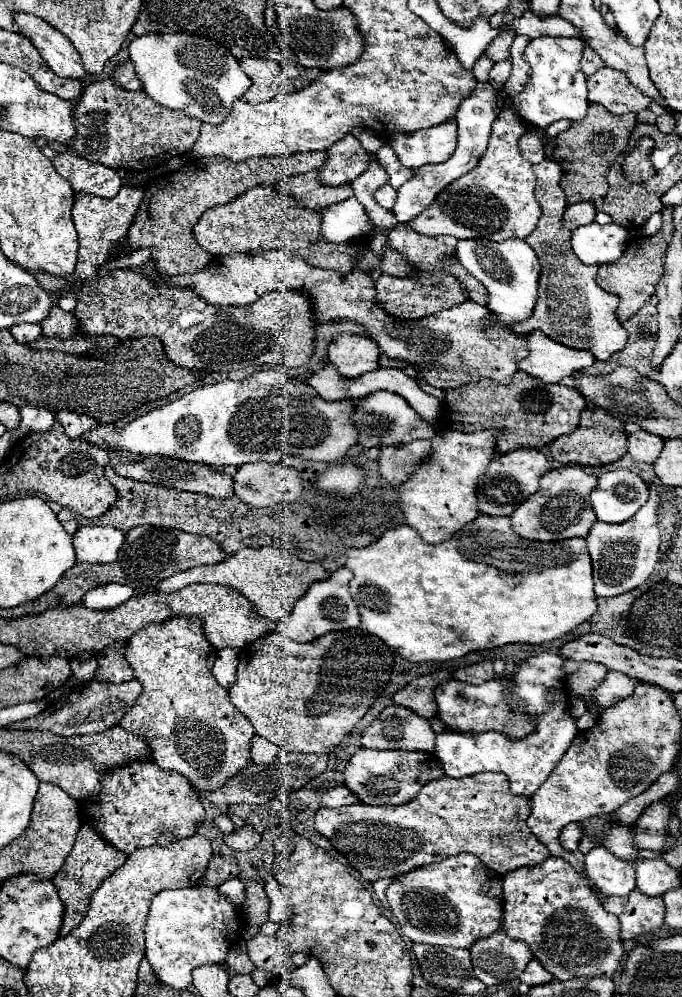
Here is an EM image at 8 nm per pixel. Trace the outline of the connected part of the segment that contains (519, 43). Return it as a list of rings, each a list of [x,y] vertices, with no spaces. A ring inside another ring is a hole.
[[[518,35],[516,39],[514,39],[514,43],[512,43],[512,47],[510,47],[510,51],[512,51],[512,55],[510,55],[510,61],[512,61],[512,75],[510,75],[510,79],[506,81],[506,85],[504,85],[504,93],[506,95],[518,95],[522,89],[524,89],[524,85],[528,83],[528,77],[530,77],[530,65],[526,63],[526,59],[524,59],[524,47],[530,43],[532,39],[530,37],[526,37],[526,35]]]

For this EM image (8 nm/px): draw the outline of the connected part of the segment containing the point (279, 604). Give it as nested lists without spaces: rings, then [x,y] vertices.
[[[246,547],[246,549],[240,549],[236,555],[228,557],[226,561],[214,563],[214,565],[198,565],[188,571],[176,573],[176,575],[164,579],[156,589],[158,591],[178,591],[192,583],[228,585],[228,587],[234,587],[236,591],[244,593],[252,601],[252,605],[260,617],[280,621],[294,609],[294,603],[308,591],[308,587],[314,581],[324,581],[328,577],[330,577],[330,573],[320,563],[300,561],[300,559],[288,555],[286,551],[282,551],[280,547],[278,549],[276,547],[260,547],[260,549]]]

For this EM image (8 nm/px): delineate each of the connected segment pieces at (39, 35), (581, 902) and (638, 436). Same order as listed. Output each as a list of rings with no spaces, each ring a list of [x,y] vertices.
[[[18,13],[14,15],[14,21],[20,27],[22,35],[32,41],[32,45],[40,51],[42,59],[48,63],[48,67],[52,67],[58,77],[78,81],[88,79],[78,51],[60,31],[52,29],[52,25],[48,25],[46,21],[40,21],[40,17],[32,15]]]
[[[550,857],[536,867],[520,867],[504,877],[504,933],[512,939],[524,941],[532,955],[558,979],[568,981],[574,977],[606,977],[612,979],[616,973],[624,945],[620,939],[620,923],[612,913],[608,913],[602,903],[590,891],[586,879],[564,859]]]
[[[636,431],[628,435],[628,453],[642,463],[654,463],[660,455],[664,439],[660,439],[658,435],[646,433],[646,431]]]

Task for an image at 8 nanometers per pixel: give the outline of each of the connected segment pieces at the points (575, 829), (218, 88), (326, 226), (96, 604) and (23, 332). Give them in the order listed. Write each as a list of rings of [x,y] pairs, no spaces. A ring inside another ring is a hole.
[[[568,823],[562,833],[560,833],[560,845],[566,849],[566,851],[576,851],[578,849],[578,843],[580,843],[580,827],[576,823]]]
[[[148,33],[136,37],[128,49],[144,91],[162,107],[184,111],[202,123],[222,123],[232,111],[232,103],[242,99],[252,85],[240,61],[204,33]]]
[[[350,197],[342,203],[326,207],[320,229],[328,241],[344,243],[370,235],[374,225],[368,219],[364,207],[358,203],[358,199]]]
[[[106,583],[106,585],[98,585],[94,589],[90,589],[82,603],[88,609],[96,609],[96,611],[108,611],[118,607],[122,601],[128,601],[134,595],[134,587],[130,585],[118,585],[118,583]]]
[[[20,323],[20,325],[10,327],[10,333],[18,343],[26,345],[26,343],[36,341],[42,335],[42,329],[40,329],[38,323]]]

